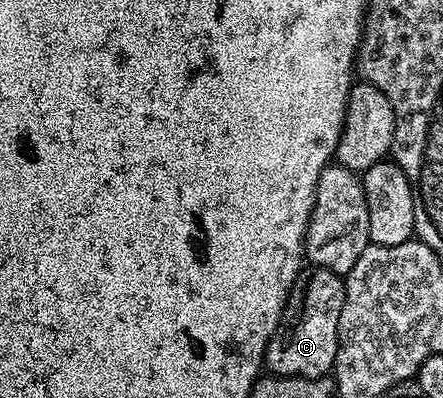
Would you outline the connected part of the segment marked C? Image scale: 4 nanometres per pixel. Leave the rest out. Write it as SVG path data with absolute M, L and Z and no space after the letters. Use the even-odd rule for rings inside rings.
M307 265L299 272L298 282L303 283L303 312L295 320L284 322L269 341L265 356L265 367L273 375L296 375L321 379L332 374L337 349L339 348L339 314L345 301L344 276L333 273L324 267Z

